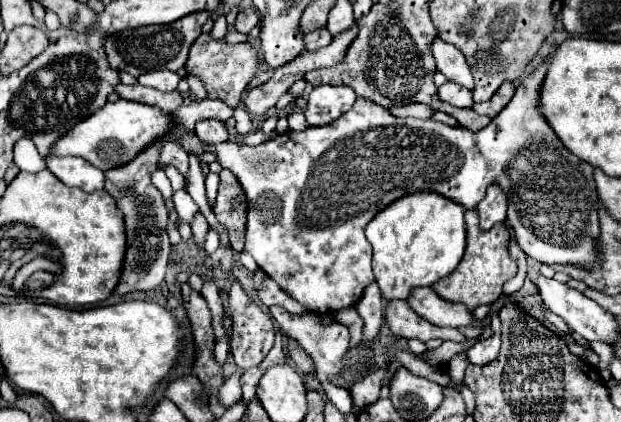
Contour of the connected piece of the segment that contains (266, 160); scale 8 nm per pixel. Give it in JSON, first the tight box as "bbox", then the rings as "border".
{"bbox":[51,58,601,314],"border":[[[549,58],[525,76],[517,86],[513,100],[479,132],[471,132],[463,126],[451,128],[435,120],[397,118],[371,100],[357,98],[347,114],[325,126],[309,126],[303,132],[289,130],[259,146],[245,146],[229,140],[205,146],[197,140],[193,130],[179,126],[171,114],[165,114],[155,106],[119,98],[117,102],[107,102],[89,116],[89,120],[83,120],[73,132],[57,140],[51,154],[79,156],[99,170],[111,170],[129,164],[147,146],[167,134],[173,134],[187,154],[201,156],[213,152],[215,160],[239,180],[247,198],[245,252],[249,252],[257,266],[289,292],[289,296],[315,314],[331,314],[359,302],[363,290],[373,282],[371,244],[367,244],[365,226],[377,216],[377,212],[415,192],[435,192],[461,204],[465,210],[475,210],[481,196],[485,196],[489,182],[497,182],[509,194],[511,208],[507,212],[507,222],[513,226],[511,232],[527,256],[545,264],[581,264],[583,268],[597,268],[597,264],[601,264],[601,252],[597,250],[599,198],[593,168],[561,144],[545,116],[539,112],[539,92],[547,74],[547,64]]]}

